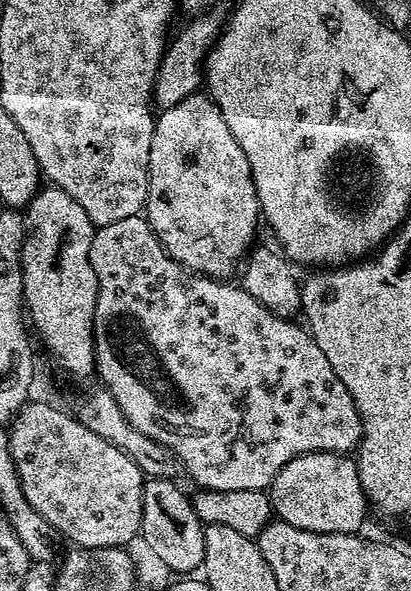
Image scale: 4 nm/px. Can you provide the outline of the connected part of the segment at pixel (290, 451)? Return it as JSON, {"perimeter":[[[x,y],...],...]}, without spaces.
{"perimeter":[[[138,215],[138,216],[131,216],[131,217],[130,217],[130,218],[122,218],[122,219],[121,219],[121,220],[119,220],[119,222],[110,222],[110,223],[109,223],[109,224],[101,224],[101,225],[99,225],[99,227],[97,227],[97,228],[96,228],[96,229],[95,229],[95,231],[93,231],[93,233],[92,233],[92,245],[91,245],[91,246],[90,246],[90,266],[94,266],[94,274],[95,274],[95,275],[96,275],[96,277],[97,277],[97,278],[98,278],[98,298],[97,298],[97,299],[96,299],[96,305],[95,305],[95,306],[94,306],[94,322],[93,322],[93,323],[92,323],[92,333],[93,333],[93,334],[94,334],[94,342],[95,342],[95,343],[96,343],[96,367],[95,367],[95,371],[96,371],[96,372],[97,372],[97,373],[98,373],[98,376],[99,376],[99,372],[100,372],[100,380],[101,380],[101,382],[102,382],[102,383],[104,383],[104,384],[101,384],[101,385],[103,385],[103,387],[104,387],[104,388],[105,388],[105,389],[106,389],[106,391],[107,391],[107,392],[109,392],[109,394],[111,394],[111,396],[112,396],[112,397],[113,397],[113,398],[115,398],[115,399],[116,399],[116,401],[117,401],[117,402],[118,402],[118,406],[119,406],[119,407],[120,407],[120,409],[121,409],[121,410],[122,410],[122,414],[126,414],[126,418],[127,418],[127,419],[128,419],[128,421],[129,421],[129,422],[130,422],[130,423],[131,423],[131,424],[132,424],[132,425],[134,425],[134,427],[136,427],[136,428],[137,428],[137,429],[138,429],[138,431],[140,431],[140,433],[142,433],[142,435],[143,435],[143,436],[148,436],[148,437],[150,437],[150,438],[151,438],[151,440],[156,440],[156,441],[157,441],[157,442],[159,442],[159,443],[160,443],[160,445],[161,445],[161,446],[163,446],[163,448],[166,448],[166,449],[168,449],[168,451],[169,451],[169,452],[171,452],[171,453],[172,453],[172,455],[173,455],[173,456],[175,456],[175,457],[176,457],[176,459],[177,459],[177,461],[179,461],[179,463],[180,463],[180,464],[181,464],[181,465],[182,465],[182,468],[183,468],[183,471],[184,471],[184,468],[185,468],[185,470],[186,470],[186,471],[188,471],[188,476],[189,476],[189,478],[190,478],[190,479],[192,479],[192,480],[193,480],[193,482],[194,482],[194,483],[196,483],[196,484],[197,484],[197,485],[196,485],[196,486],[195,486],[195,487],[196,487],[196,488],[197,488],[197,489],[200,489],[200,490],[207,490],[207,491],[210,491],[210,492],[217,492],[217,491],[218,491],[218,490],[258,490],[258,491],[259,491],[259,492],[263,492],[263,491],[265,491],[265,490],[268,490],[268,489],[271,489],[271,486],[272,486],[272,479],[274,479],[274,477],[275,477],[275,476],[276,476],[276,475],[277,475],[277,474],[278,474],[278,470],[282,470],[282,466],[286,466],[286,462],[290,462],[290,461],[291,461],[291,460],[293,460],[293,459],[294,459],[294,458],[298,458],[298,457],[299,457],[299,456],[301,456],[301,455],[302,455],[302,454],[306,454],[306,453],[307,453],[307,452],[338,452],[338,453],[341,453],[341,454],[348,454],[348,453],[351,453],[351,452],[352,452],[352,451],[353,451],[353,449],[355,449],[355,448],[356,448],[356,447],[357,447],[357,445],[359,445],[359,443],[360,443],[360,437],[361,437],[361,435],[362,435],[362,429],[361,429],[361,427],[360,427],[360,412],[359,412],[359,410],[357,410],[357,408],[356,408],[356,403],[355,403],[355,402],[354,402],[354,398],[353,398],[353,397],[352,397],[352,395],[351,395],[351,394],[350,394],[350,390],[346,390],[346,386],[345,386],[345,385],[344,385],[344,384],[343,384],[343,383],[342,383],[342,381],[341,381],[341,380],[340,380],[340,379],[339,379],[339,378],[338,378],[338,374],[334,374],[334,366],[330,366],[330,362],[326,362],[326,354],[322,354],[322,350],[318,350],[318,346],[317,346],[317,345],[316,345],[316,343],[315,343],[315,342],[313,342],[313,340],[312,340],[312,337],[311,337],[311,335],[309,335],[309,333],[308,333],[308,332],[307,332],[307,331],[305,331],[305,329],[304,329],[304,328],[303,328],[303,327],[301,327],[301,325],[300,325],[300,328],[301,328],[301,329],[300,329],[300,328],[299,328],[299,326],[298,326],[298,325],[296,325],[296,324],[292,324],[292,323],[296,323],[296,322],[293,322],[293,321],[292,321],[292,320],[291,320],[291,319],[288,319],[288,318],[285,318],[285,317],[282,317],[282,316],[277,316],[277,315],[276,315],[276,313],[275,313],[275,312],[272,312],[272,311],[270,311],[270,309],[269,309],[269,308],[267,308],[267,307],[266,307],[266,306],[262,306],[262,305],[261,305],[261,304],[260,304],[260,303],[259,303],[259,302],[258,302],[258,301],[256,301],[256,299],[254,299],[254,297],[252,297],[252,296],[251,296],[251,295],[250,295],[250,294],[249,294],[249,292],[248,292],[248,291],[247,291],[247,290],[245,290],[245,288],[243,288],[243,287],[242,287],[242,286],[241,286],[241,285],[240,285],[240,284],[239,284],[239,283],[236,283],[236,284],[228,284],[228,283],[232,283],[232,282],[225,282],[225,281],[224,281],[224,280],[223,280],[223,279],[220,279],[220,278],[213,278],[213,277],[210,277],[210,276],[201,276],[201,275],[200,275],[200,273],[199,273],[199,272],[191,272],[191,270],[189,270],[189,268],[185,268],[185,267],[184,267],[184,265],[182,265],[182,264],[180,264],[180,263],[179,263],[179,262],[177,262],[177,261],[176,261],[176,259],[175,259],[175,258],[173,258],[173,256],[172,256],[172,255],[171,255],[171,254],[170,254],[170,253],[168,253],[168,252],[167,252],[167,250],[166,250],[166,249],[164,249],[164,247],[163,247],[163,246],[162,246],[162,242],[161,242],[161,241],[160,241],[160,240],[159,240],[159,239],[158,239],[158,238],[157,238],[157,236],[156,236],[156,235],[155,235],[155,234],[154,234],[154,230],[153,230],[153,229],[152,229],[152,228],[151,228],[151,226],[149,226],[149,225],[148,225],[148,221],[147,221],[147,219],[145,219],[145,217],[144,217],[144,216],[143,216],[143,215]]]}

